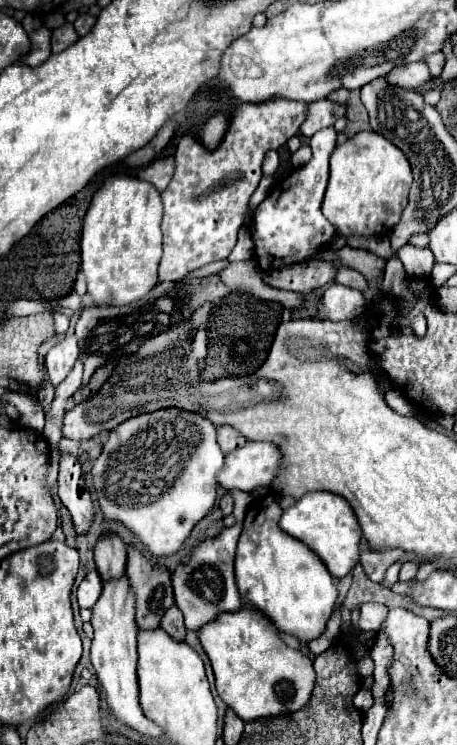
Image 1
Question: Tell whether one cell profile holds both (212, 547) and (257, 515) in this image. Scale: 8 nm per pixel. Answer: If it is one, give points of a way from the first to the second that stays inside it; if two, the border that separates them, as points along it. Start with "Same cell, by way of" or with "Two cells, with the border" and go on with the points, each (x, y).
Two cells, with the border (244, 604), (241, 601), (235, 577), (235, 557), (245, 515), (253, 499)

